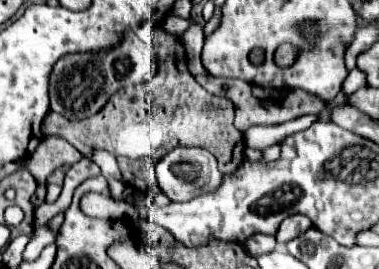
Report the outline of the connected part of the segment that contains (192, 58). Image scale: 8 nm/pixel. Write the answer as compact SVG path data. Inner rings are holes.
M190 23L190 27L182 35L182 43L186 47L186 57L188 57L190 73L206 83L208 73L206 73L204 65L200 63L200 51L202 51L202 43L204 43L204 27L198 25L198 23Z

